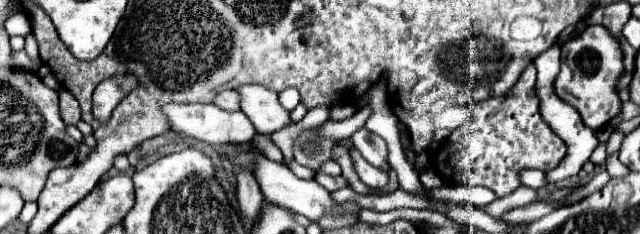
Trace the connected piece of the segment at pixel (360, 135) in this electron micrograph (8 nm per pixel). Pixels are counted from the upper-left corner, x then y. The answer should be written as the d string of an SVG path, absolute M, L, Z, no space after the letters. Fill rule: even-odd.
M360 128L360 130L356 130L352 134L352 142L372 166L376 166L380 170L386 168L388 150L386 150L386 142L378 134L374 134L374 132L366 130L366 128Z

